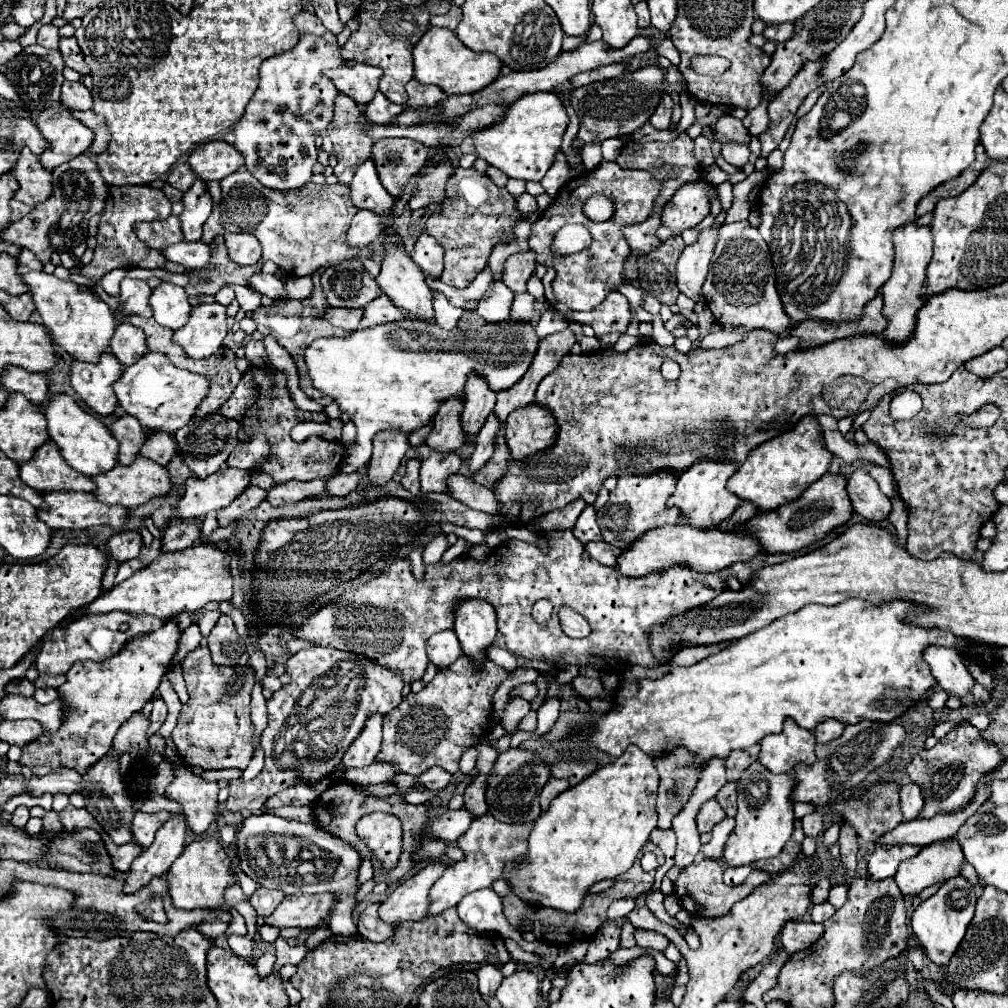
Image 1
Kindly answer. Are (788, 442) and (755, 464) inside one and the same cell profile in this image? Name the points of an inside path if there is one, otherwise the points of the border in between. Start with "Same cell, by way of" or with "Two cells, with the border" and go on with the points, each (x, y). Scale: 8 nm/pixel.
Same cell, by way of (758, 468)

